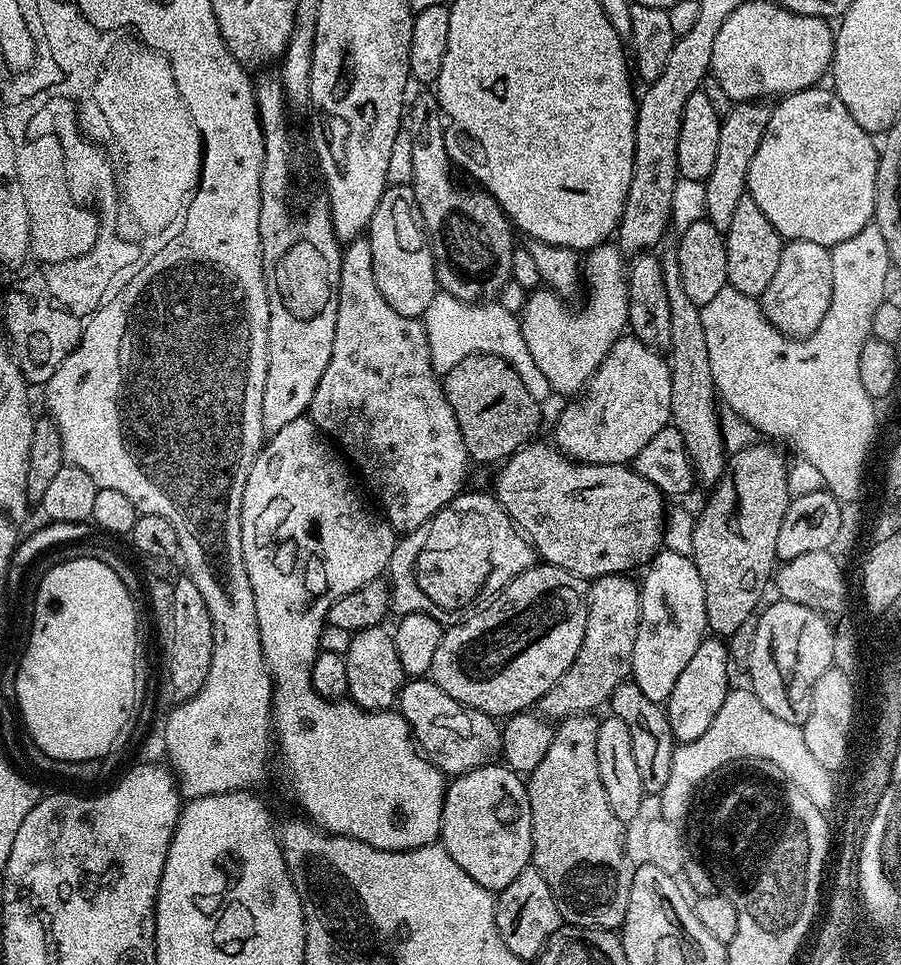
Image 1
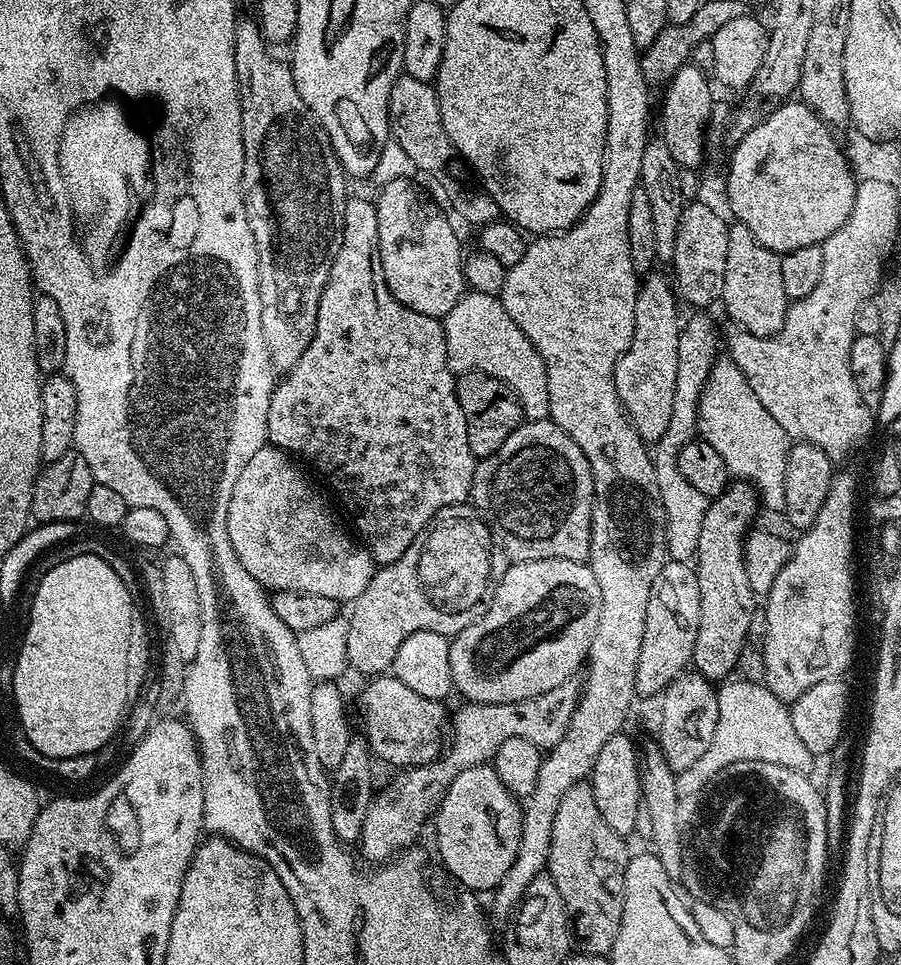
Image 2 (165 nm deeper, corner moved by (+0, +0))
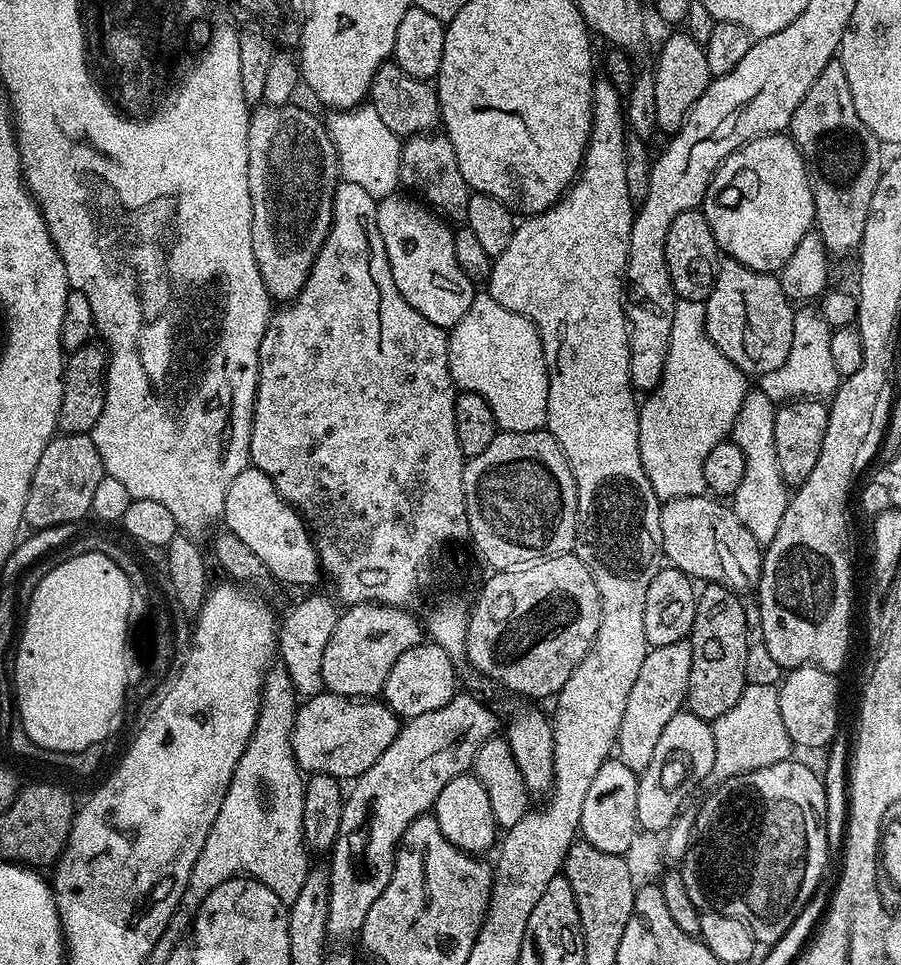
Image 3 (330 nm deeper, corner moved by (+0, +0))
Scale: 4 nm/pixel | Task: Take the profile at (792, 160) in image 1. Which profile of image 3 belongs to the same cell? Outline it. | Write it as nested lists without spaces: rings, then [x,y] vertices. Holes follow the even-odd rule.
[[[791,135],[760,136],[730,154],[706,190],[702,211],[714,234],[714,242],[727,259],[737,260],[750,270],[779,273],[780,268],[786,266],[786,258],[794,254],[794,246],[802,242],[807,232],[813,231],[816,223],[812,187],[808,181],[808,164]]]

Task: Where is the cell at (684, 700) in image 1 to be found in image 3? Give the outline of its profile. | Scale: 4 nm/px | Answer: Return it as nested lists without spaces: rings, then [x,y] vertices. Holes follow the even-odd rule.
[[[678,711],[667,723],[650,766],[638,776],[638,814],[637,825],[645,832],[663,833],[671,826],[675,816],[685,807],[684,799],[708,780],[714,766],[714,734],[712,724],[698,718],[693,712]]]

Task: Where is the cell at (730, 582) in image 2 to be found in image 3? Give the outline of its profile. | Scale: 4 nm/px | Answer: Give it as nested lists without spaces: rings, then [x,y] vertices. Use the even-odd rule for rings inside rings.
[[[705,583],[699,589],[696,598],[696,613],[690,633],[693,662],[690,663],[689,686],[686,708],[698,718],[715,722],[719,716],[726,714],[738,698],[746,684],[746,650],[748,649],[748,627],[746,626],[745,601],[737,593],[721,584]]]

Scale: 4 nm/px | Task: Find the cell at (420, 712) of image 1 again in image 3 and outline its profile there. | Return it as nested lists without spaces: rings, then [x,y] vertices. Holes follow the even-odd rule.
[[[323,690],[316,696],[307,697],[297,707],[296,721],[292,727],[292,752],[296,756],[301,772],[305,774],[321,772],[327,776],[335,776],[341,782],[352,782],[366,770],[370,770],[370,766],[374,766],[378,758],[382,758],[382,750],[386,750],[386,746],[394,742],[401,727],[401,717],[379,699],[339,696]]]

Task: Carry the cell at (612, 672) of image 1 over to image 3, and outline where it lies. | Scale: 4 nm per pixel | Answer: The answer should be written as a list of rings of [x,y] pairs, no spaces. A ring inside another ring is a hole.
[[[457,694],[450,702],[446,702],[446,706],[438,706],[438,710],[429,710],[426,714],[418,714],[403,721],[400,733],[394,738],[394,742],[390,742],[390,746],[386,746],[386,750],[382,750],[382,758],[378,758],[378,762],[374,762],[374,766],[370,766],[370,770],[366,770],[360,776],[356,777],[351,785],[352,793],[349,791],[344,798],[344,809],[342,810],[342,826],[338,826],[338,838],[334,842],[330,859],[332,864],[328,868],[330,874],[330,918],[326,918],[326,930],[328,931],[328,940],[348,940],[357,935],[362,926],[362,922],[366,922],[366,914],[370,914],[370,906],[374,906],[374,902],[378,902],[382,890],[386,890],[386,886],[390,886],[390,878],[394,874],[394,866],[396,865],[396,849],[400,847],[400,840],[406,834],[406,830],[412,822],[417,820],[419,816],[427,816],[435,809],[438,794],[442,794],[446,782],[450,782],[450,778],[458,778],[465,775],[475,765],[478,750],[482,750],[482,746],[491,736],[497,735],[496,716],[479,700],[476,696],[464,696]]]

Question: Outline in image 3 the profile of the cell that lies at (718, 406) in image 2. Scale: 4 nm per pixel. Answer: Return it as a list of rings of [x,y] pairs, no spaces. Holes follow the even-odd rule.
[[[759,390],[749,391],[748,397],[742,402],[742,410],[738,410],[738,418],[732,427],[730,437],[732,443],[742,450],[746,458],[746,474],[742,474],[742,486],[730,498],[730,506],[734,514],[738,514],[738,522],[750,530],[761,546],[767,546],[774,542],[774,534],[778,534],[778,525],[782,522],[782,514],[786,514],[786,506],[790,499],[789,485],[784,483],[782,474],[778,470],[778,458],[774,454],[774,418],[776,417],[777,405],[766,394]]]

